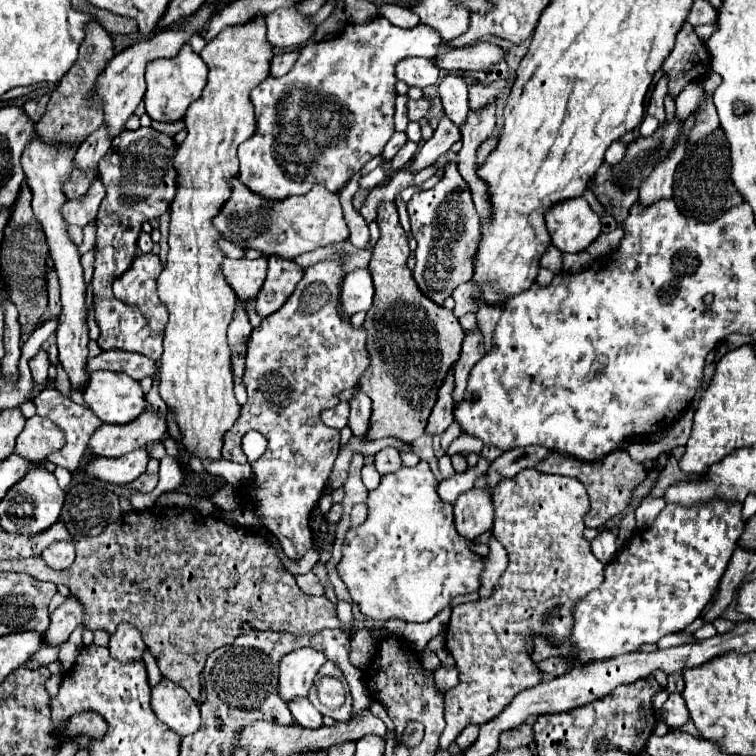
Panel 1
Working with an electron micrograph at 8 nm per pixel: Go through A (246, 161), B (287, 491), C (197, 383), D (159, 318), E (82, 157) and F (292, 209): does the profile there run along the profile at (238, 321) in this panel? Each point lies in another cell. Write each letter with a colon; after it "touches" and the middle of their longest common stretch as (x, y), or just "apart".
A: apart
B: touches (244, 368)
C: touches (230, 355)
D: apart
E: apart
F: apart

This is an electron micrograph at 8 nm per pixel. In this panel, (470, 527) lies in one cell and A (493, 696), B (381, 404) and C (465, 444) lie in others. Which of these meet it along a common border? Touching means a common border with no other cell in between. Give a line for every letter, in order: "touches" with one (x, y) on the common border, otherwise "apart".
A: touches (494, 509)
B: apart
C: apart

